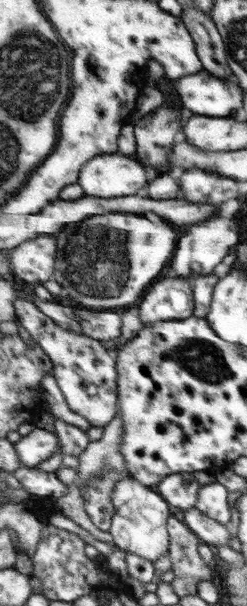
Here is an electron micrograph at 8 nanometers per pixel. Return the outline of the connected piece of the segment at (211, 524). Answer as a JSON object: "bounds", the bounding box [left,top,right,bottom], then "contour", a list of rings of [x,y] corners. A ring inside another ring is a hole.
{"bounds":[177,508,228,545],"contour":[[[190,508],[177,513],[184,525],[206,545],[226,544],[228,545],[228,530],[222,523],[218,523],[206,517],[199,509]]]}

